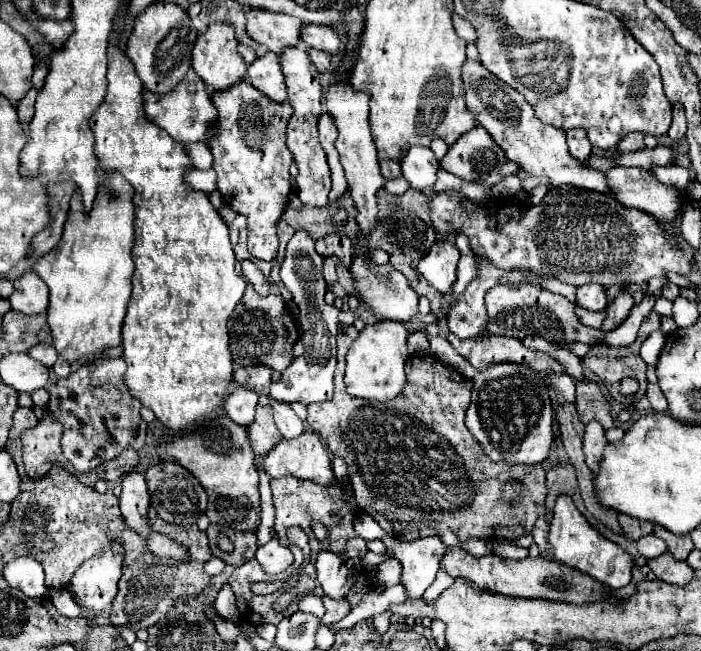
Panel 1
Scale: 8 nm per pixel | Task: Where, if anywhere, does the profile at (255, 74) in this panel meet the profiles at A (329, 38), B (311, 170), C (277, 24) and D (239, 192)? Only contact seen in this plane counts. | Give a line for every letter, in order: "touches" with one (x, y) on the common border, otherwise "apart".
A: apart
B: touches (284, 78)
C: touches (272, 52)
D: touches (264, 94)

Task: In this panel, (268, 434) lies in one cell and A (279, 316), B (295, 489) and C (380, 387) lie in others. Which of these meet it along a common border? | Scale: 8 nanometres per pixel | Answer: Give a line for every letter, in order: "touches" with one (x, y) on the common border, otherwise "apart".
A: apart
B: apart
C: apart

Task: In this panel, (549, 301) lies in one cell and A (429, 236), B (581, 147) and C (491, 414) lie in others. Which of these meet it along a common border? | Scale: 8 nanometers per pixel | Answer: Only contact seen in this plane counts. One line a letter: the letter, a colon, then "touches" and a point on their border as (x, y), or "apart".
A: apart
B: apart
C: apart

